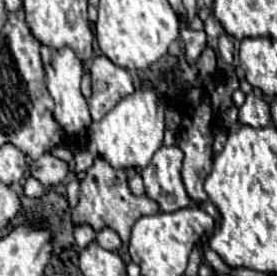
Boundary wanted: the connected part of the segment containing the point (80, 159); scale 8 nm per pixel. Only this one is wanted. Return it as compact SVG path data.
M79 151L75 155L75 175L81 171L87 171L89 165L93 165L93 155L89 151Z

